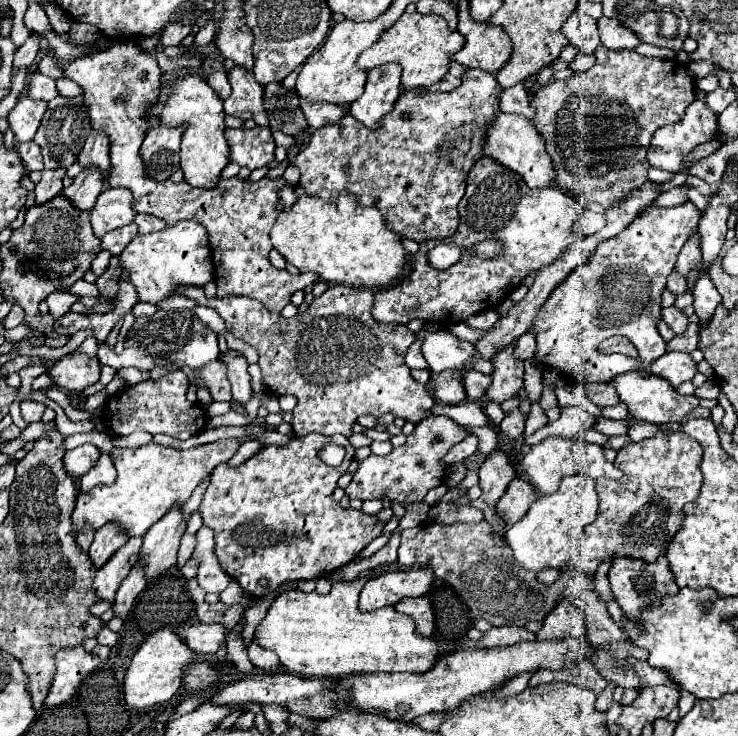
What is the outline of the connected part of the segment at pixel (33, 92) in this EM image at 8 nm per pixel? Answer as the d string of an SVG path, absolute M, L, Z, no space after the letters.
M38 70L30 72L28 74L28 84L26 84L26 94L30 98L36 98L36 100L44 100L44 102L50 102L52 98L58 96L56 92L56 84L52 78L40 74Z

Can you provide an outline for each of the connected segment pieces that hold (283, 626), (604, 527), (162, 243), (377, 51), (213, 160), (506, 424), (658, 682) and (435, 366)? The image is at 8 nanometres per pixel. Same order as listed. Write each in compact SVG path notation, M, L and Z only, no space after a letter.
M368 578L336 582L328 594L290 590L280 594L266 618L256 628L262 648L274 650L288 672L302 676L336 676L372 672L428 672L440 658L438 642L416 632L412 616L384 606L374 612L360 612L358 596Z
M658 432L654 438L628 444L622 448L614 460L614 466L624 472L620 480L598 478L595 489L600 498L600 510L598 518L584 530L584 544L578 550L578 554L570 560L572 568L578 568L584 572L590 580L594 580L596 570L604 562L612 562L616 558L636 558L644 562L654 562L660 554L666 554L668 544L680 530L684 522L682 506L696 500L702 488L702 472L700 472L700 444L692 440L686 432Z
M180 220L174 226L168 226L162 232L152 232L152 234L138 234L118 256L122 264L122 276L120 280L128 280L132 286L136 286L138 292L138 302L150 302L150 304L160 304L168 296L174 296L180 286L198 286L202 288L206 282L214 280L214 264L210 258L210 244L208 244L208 232L202 224L196 220Z
M408 4L400 20L388 32L384 32L384 38L360 54L358 66L370 70L386 62L396 62L402 66L402 88L432 86L446 76L452 54L460 52L462 46L464 36L458 30L450 30L444 18L436 14L420 14L414 4Z
M198 74L178 76L168 84L168 100L162 108L158 122L162 126L186 126L182 134L182 160L180 168L184 172L184 180L192 186L212 188L218 184L218 176L222 168L228 164L228 144L224 140L224 108L222 100L212 92L204 78Z
M514 410L510 414L506 414L506 418L502 420L502 434L508 438L508 440L518 440L522 438L522 432L524 432L524 414L520 410Z
M628 658L632 670L636 672L636 676L640 678L640 688L646 688L646 686L676 686L676 682L672 680L672 676L662 670L662 668L652 668L648 662L640 662L636 658Z
M448 330L426 332L422 342L422 354L430 364L430 370L440 374L444 370L478 370L482 374L492 372L492 362L478 356L476 346L462 342Z

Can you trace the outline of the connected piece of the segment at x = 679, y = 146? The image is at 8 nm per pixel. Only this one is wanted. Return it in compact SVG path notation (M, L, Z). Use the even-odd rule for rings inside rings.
M696 88L696 100L686 108L686 114L682 116L682 120L676 122L676 124L658 128L654 132L652 144L648 148L648 162L650 162L652 167L673 173L680 172L686 154L690 154L690 148L712 140L712 136L714 136L714 132L718 128L716 124L718 124L718 116L706 106L706 92Z

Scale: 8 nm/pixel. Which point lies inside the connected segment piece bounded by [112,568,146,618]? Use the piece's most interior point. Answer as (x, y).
(134, 584)

